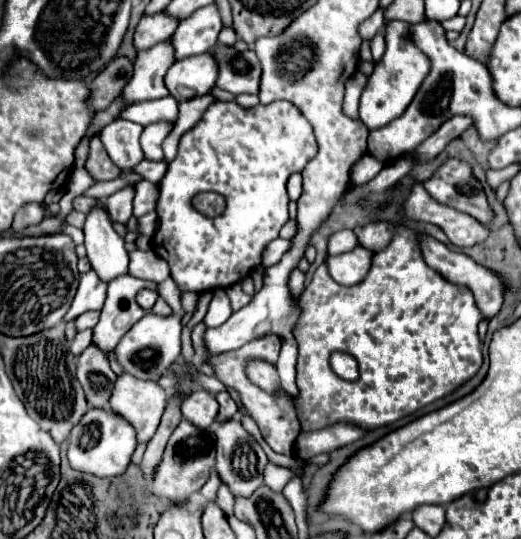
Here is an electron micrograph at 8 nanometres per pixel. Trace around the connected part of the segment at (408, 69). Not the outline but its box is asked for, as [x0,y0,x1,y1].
[360,22,430,130]

